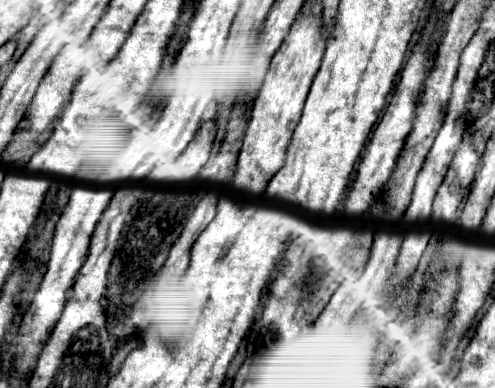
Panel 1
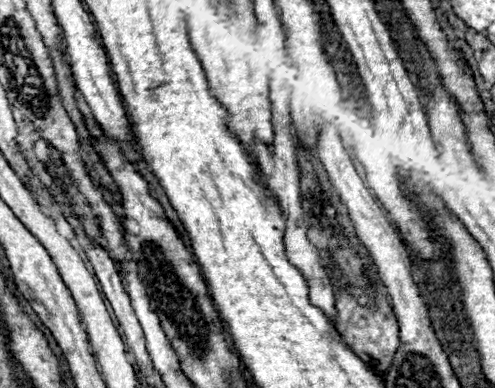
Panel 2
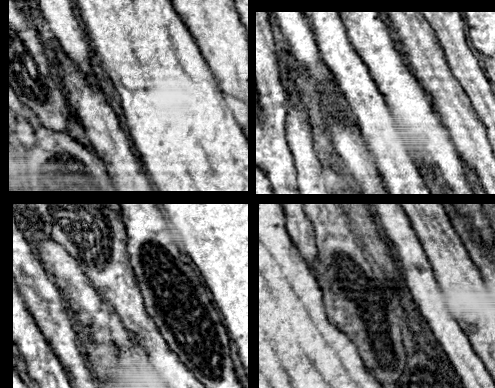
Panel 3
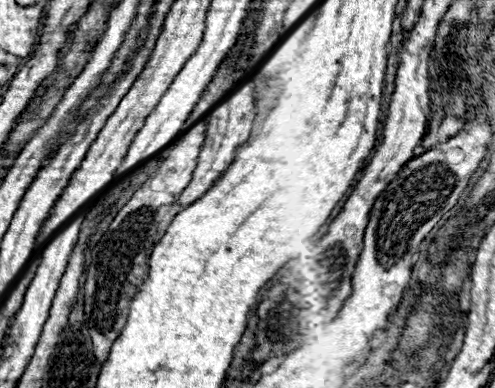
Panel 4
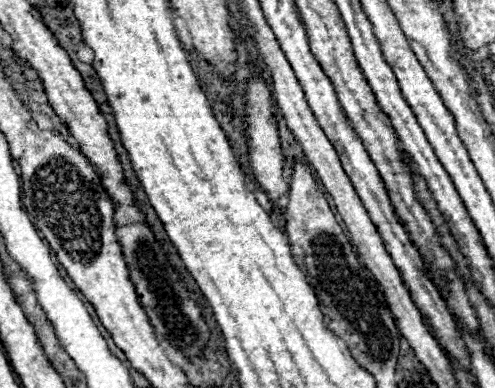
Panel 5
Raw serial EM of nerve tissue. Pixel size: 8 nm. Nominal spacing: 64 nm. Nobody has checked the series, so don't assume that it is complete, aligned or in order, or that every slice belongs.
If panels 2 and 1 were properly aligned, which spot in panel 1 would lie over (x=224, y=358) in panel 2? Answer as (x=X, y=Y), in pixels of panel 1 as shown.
(x=268, y=329)

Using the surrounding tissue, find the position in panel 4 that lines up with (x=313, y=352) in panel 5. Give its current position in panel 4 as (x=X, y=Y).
(x=162, y=317)

